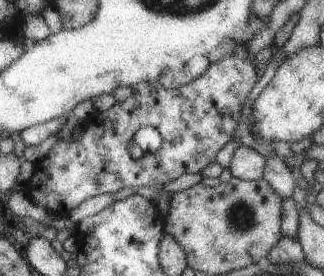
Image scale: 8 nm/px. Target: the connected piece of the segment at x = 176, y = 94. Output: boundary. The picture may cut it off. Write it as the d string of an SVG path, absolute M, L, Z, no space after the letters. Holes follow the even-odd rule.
M231 43L228 55L211 62L207 69L192 82L180 88L167 89L158 83L157 87L150 87L147 81L138 82L133 87L133 93L125 100L116 101L107 111L95 111L84 124L83 133L71 141L58 139L48 154L36 164L33 175L27 182L28 196L50 213L61 216L68 215L73 208L87 198L106 192L115 193L131 186L133 189L142 186L160 187L170 183L175 178L186 173L200 173L210 162L216 162L216 154L234 138L234 132L240 124L240 111L248 99L254 84L260 78L258 67L254 64L255 56L247 53L246 44ZM153 126L162 131L164 142L162 149L156 153L145 154L135 159L129 151L134 133L142 127Z

